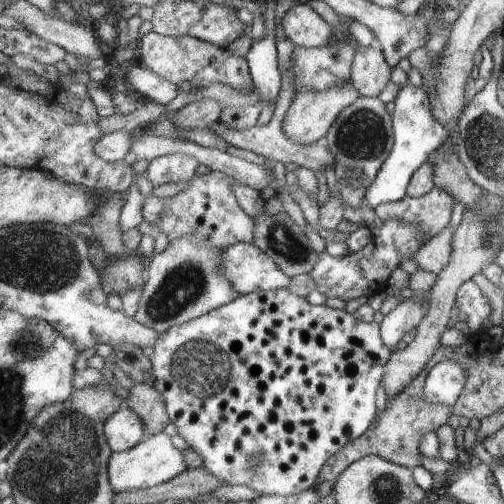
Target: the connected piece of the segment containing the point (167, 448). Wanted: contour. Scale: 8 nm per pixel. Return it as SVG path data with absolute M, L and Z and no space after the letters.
M165 432L148 437L145 442L134 446L131 450L113 453L108 465L109 480L116 493L148 489L169 482L187 469L187 460L185 460L183 450L175 448L173 438Z

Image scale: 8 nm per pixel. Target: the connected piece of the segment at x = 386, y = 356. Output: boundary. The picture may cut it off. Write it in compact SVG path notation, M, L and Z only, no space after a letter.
M289 290L255 291L240 295L225 306L161 333L151 354L152 384L167 406L170 425L176 426L178 434L184 438L189 448L199 454L203 462L201 468L209 470L213 476L217 476L217 480L221 478L227 485L245 485L258 495L295 496L318 483L327 460L347 444L363 436L377 422L380 413L377 410L377 392L386 376L386 366L392 354L391 349L383 342L381 326L377 322L357 320L346 309L313 305L307 298L297 296Z

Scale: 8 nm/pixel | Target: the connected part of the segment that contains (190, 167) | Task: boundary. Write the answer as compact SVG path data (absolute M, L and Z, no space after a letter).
M172 154L154 158L149 163L145 176L156 187L167 183L193 181L197 168L199 160L185 154Z

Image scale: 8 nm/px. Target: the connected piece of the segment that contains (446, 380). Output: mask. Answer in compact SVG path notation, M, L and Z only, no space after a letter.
M451 360L434 366L426 378L424 398L429 404L455 404L465 388L467 370Z

